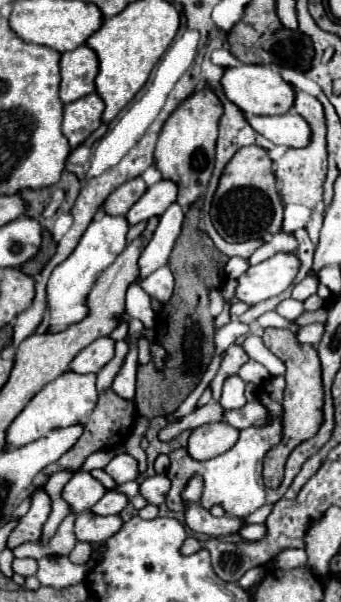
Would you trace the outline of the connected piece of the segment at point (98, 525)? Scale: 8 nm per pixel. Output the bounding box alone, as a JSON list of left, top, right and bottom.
[75,512,123,544]

